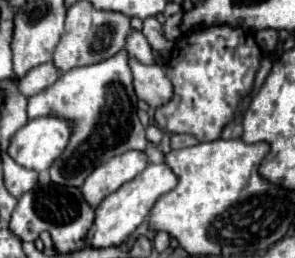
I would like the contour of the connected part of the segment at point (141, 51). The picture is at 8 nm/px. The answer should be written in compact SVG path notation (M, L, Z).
M130 31L126 37L126 51L130 57L138 59L140 63L154 63L154 55L152 55L152 47L148 45L146 37L140 31Z

